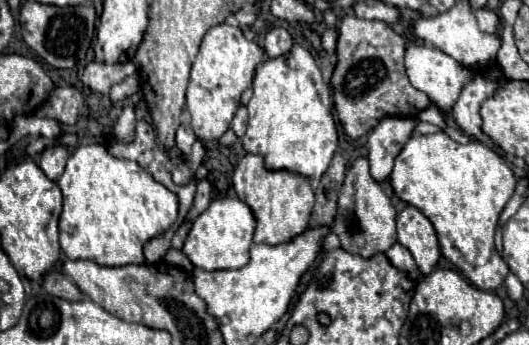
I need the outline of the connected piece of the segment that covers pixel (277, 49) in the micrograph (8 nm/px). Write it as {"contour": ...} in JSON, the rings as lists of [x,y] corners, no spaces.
{"contour":[[[275,27],[267,33],[265,37],[265,53],[267,57],[281,57],[285,53],[289,53],[289,49],[293,47],[293,39],[291,35],[283,29],[283,27]]]}

